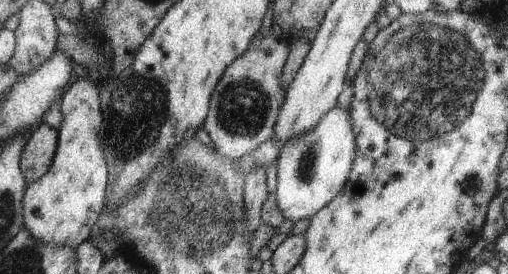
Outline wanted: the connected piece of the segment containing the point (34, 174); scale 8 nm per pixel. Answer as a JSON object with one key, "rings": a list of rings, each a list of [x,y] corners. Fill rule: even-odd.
{"rings":[[[41,122],[25,141],[20,167],[26,183],[34,183],[47,174],[58,145],[58,130]]]}

